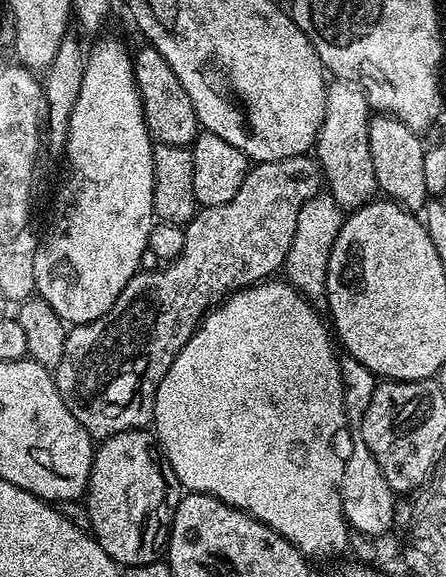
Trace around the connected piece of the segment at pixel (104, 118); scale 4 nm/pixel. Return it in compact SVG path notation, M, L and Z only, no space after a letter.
M98 36L92 42L93 50L88 50L83 67L83 83L79 83L79 99L75 99L75 107L71 107L69 126L65 136L63 156L65 156L65 165L69 168L69 174L66 175L65 182L62 183L61 190L57 193L57 202L53 205L53 218L50 219L49 230L46 231L45 238L41 241L41 249L32 250L31 253L35 263L36 296L42 297L51 307L51 311L55 311L55 315L59 315L62 321L70 326L86 325L99 319L99 315L107 315L107 311L111 311L123 287L127 287L129 280L141 269L140 259L143 251L149 248L148 236L151 235L155 222L153 216L153 147L155 142L149 135L149 128L143 115L143 103L135 83L131 49L128 49L119 38L105 36Z

